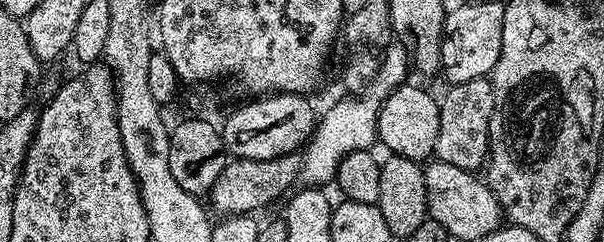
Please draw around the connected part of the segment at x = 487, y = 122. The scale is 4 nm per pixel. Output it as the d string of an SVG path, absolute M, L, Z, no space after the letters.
M489 77L479 79L467 79L467 83L449 85L446 88L445 98L440 98L439 104L439 139L435 139L436 160L443 163L451 163L451 167L477 171L489 160L489 128L491 127L491 115L495 107L495 91L493 82Z

